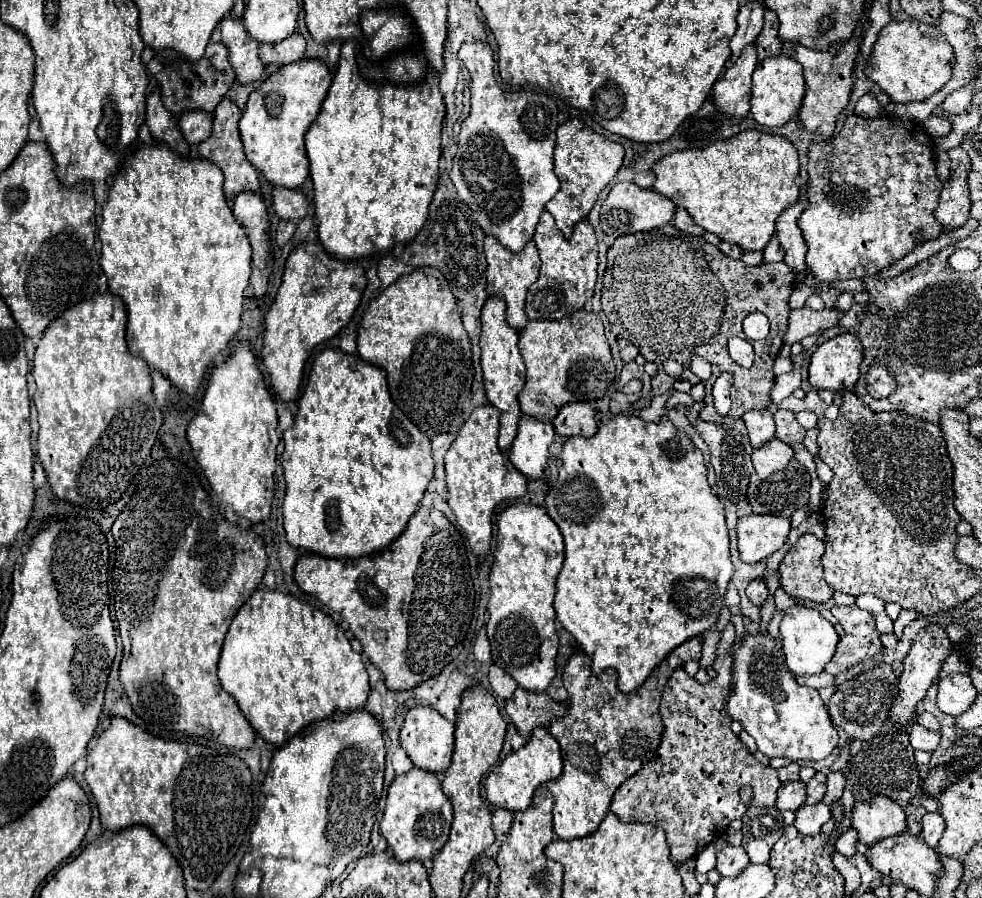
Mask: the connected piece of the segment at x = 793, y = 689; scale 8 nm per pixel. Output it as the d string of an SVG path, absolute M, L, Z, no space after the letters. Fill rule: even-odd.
M766 631L746 633L732 659L732 685L726 697L726 711L754 737L758 751L768 757L788 757L792 761L818 761L832 753L838 743L838 735L826 705L816 689L798 685L784 665L786 661L776 639Z

